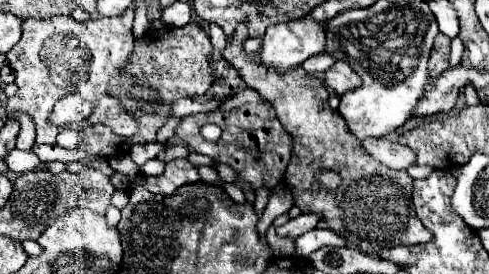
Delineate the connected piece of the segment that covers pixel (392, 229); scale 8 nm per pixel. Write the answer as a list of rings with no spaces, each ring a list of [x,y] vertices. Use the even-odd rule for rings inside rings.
[[[241,21],[221,55],[239,69],[247,87],[255,89],[275,107],[277,119],[293,139],[293,153],[285,181],[291,185],[295,205],[303,213],[321,213],[331,231],[347,239],[347,245],[365,253],[377,253],[381,247],[395,247],[397,243],[429,243],[433,235],[423,227],[411,205],[405,223],[405,193],[413,191],[413,179],[407,171],[393,171],[365,153],[361,141],[355,141],[355,137],[347,133],[343,117],[329,107],[329,91],[323,87],[323,81],[309,75],[301,65],[291,67],[289,73],[275,73],[275,69],[265,65],[257,53],[243,51],[247,37],[247,21]],[[319,169],[333,169],[339,173],[341,185],[335,191],[325,189],[317,181]]]

